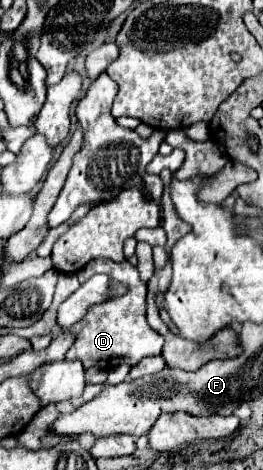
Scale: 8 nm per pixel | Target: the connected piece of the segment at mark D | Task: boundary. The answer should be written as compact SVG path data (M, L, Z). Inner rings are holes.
M94 259L90 261L82 271L102 271L112 281L122 283L126 287L124 295L112 295L104 303L96 303L88 309L86 317L78 321L76 325L62 329L64 333L74 335L74 343L66 353L66 359L82 359L86 367L98 367L98 369L112 369L122 363L136 365L146 357L156 357L162 351L164 337L156 333L146 323L146 283L140 277L138 267L132 267L128 261L114 263L108 259Z

